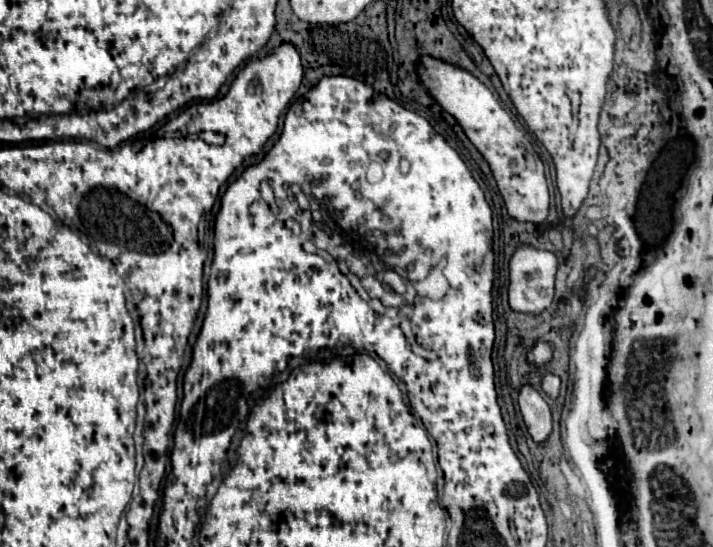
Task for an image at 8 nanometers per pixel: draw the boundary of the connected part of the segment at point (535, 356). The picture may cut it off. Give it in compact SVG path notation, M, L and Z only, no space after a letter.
M536 342L526 356L528 364L534 368L542 368L544 364L548 364L552 360L552 346L548 342Z

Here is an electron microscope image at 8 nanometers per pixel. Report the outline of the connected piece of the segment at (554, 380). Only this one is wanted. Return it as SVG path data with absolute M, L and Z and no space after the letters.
M544 374L544 378L542 378L542 390L550 398L558 398L560 396L560 378L554 376L554 374Z

